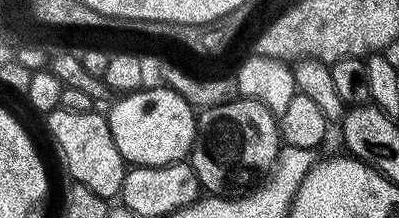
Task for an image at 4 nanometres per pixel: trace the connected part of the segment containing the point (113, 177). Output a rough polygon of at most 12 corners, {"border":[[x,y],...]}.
{"border":[[58,109],[49,131],[72,182],[108,201],[127,164],[100,110]]}

